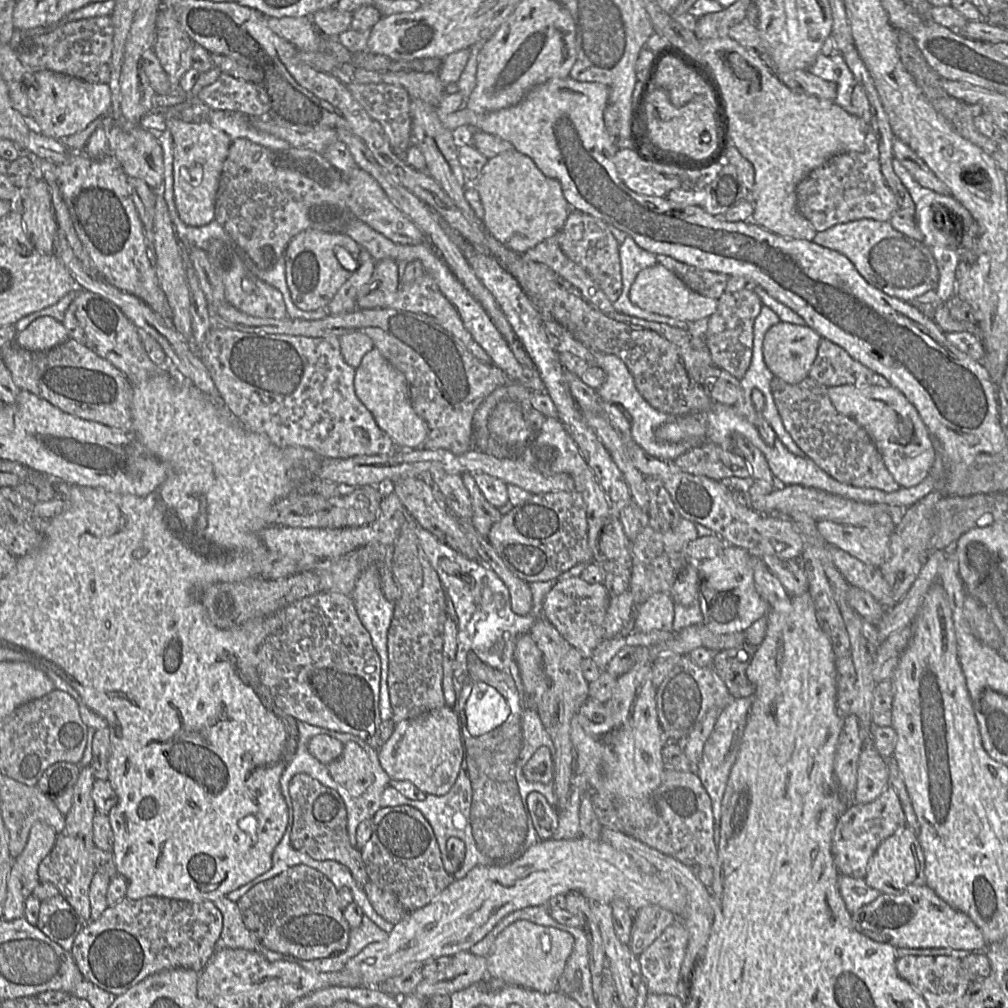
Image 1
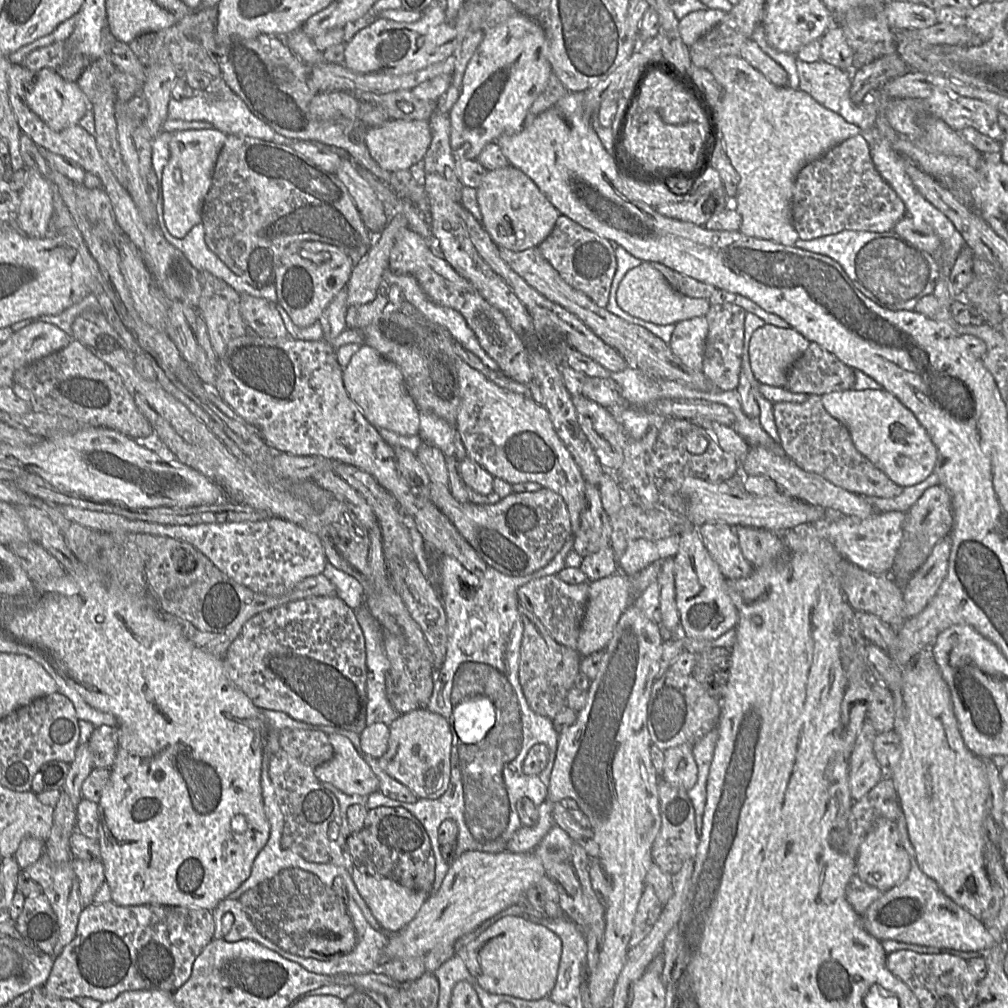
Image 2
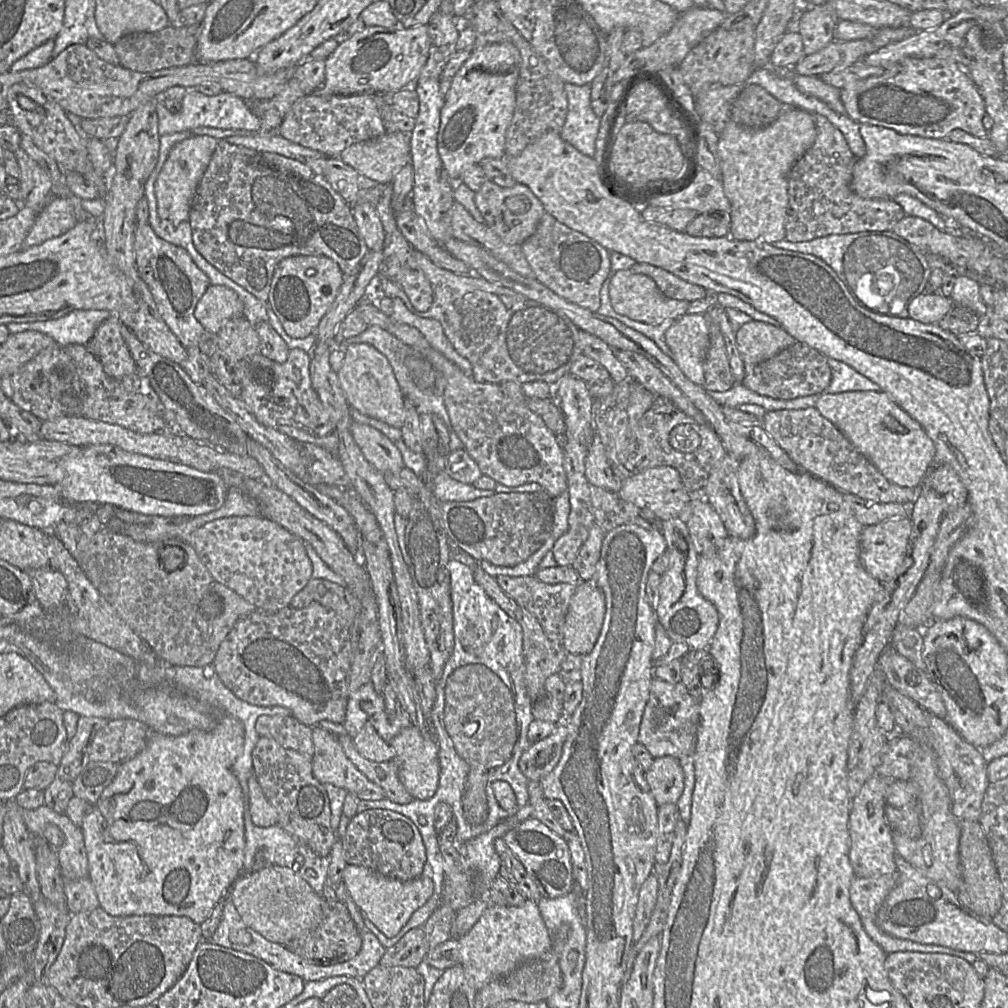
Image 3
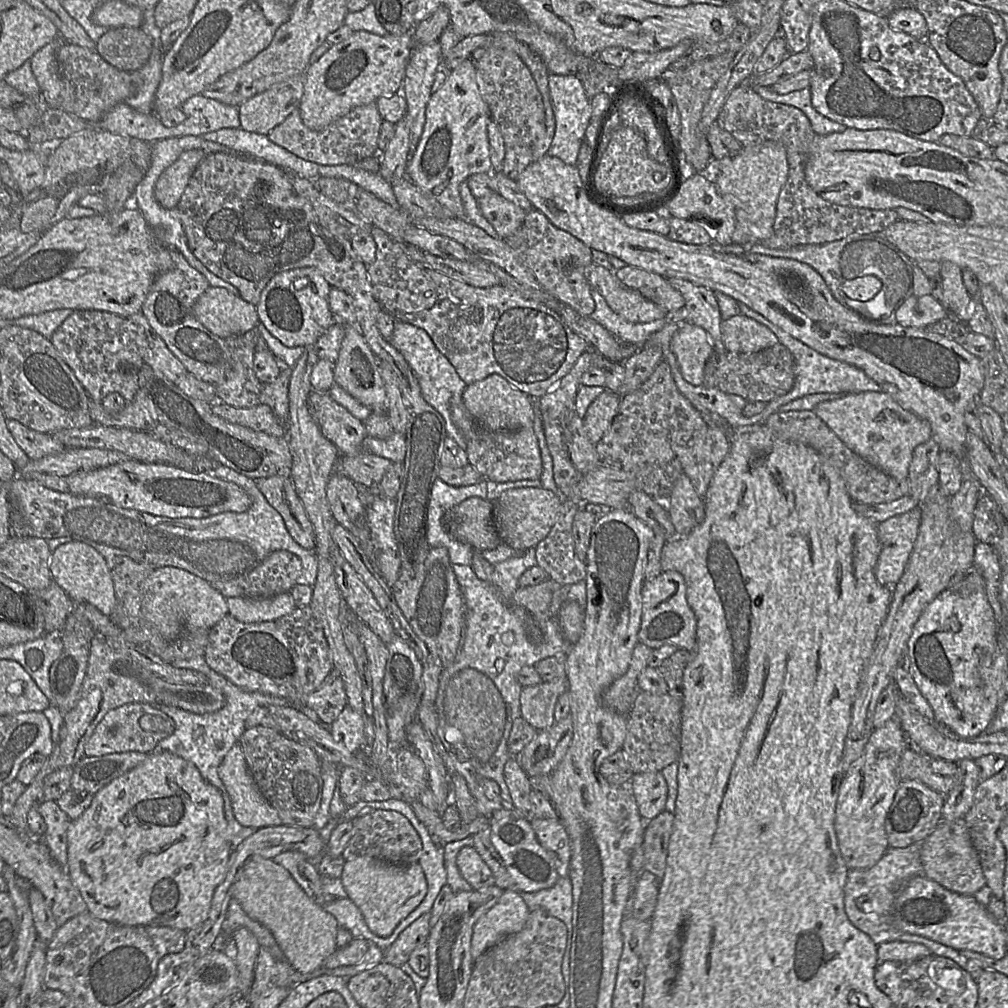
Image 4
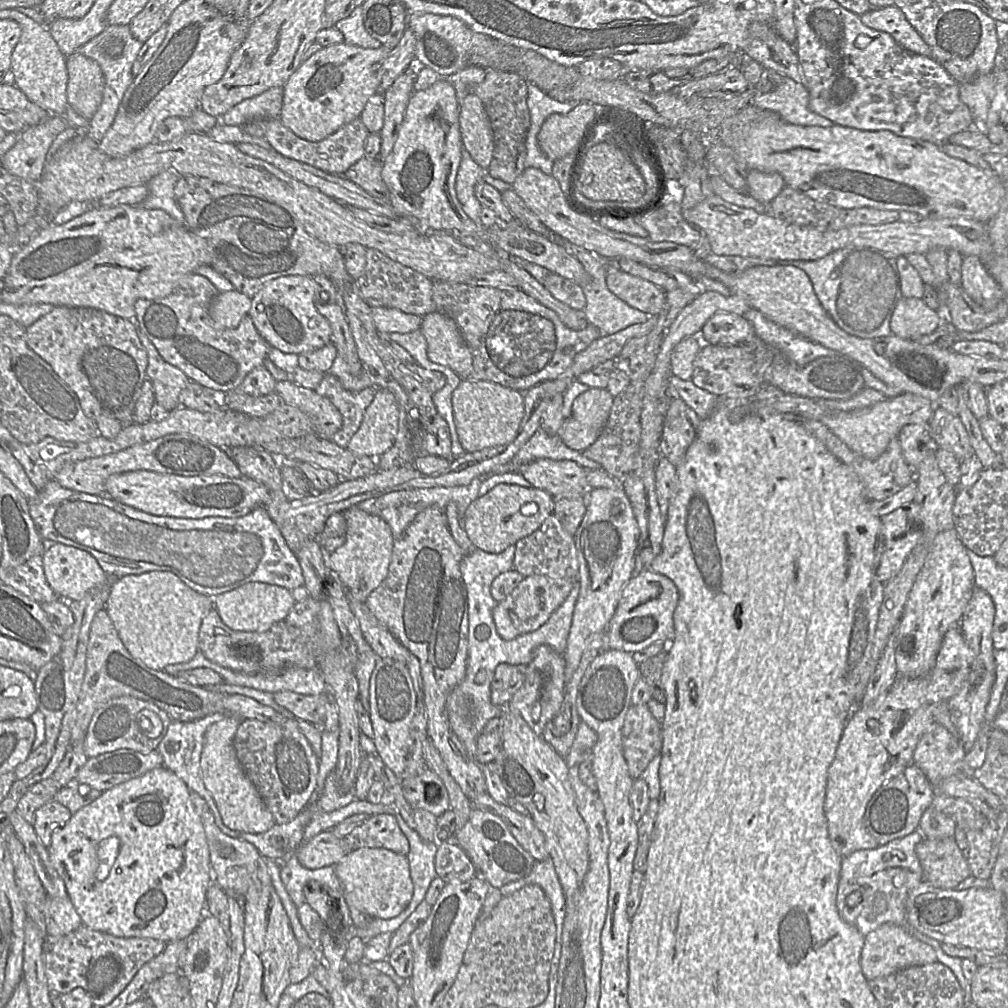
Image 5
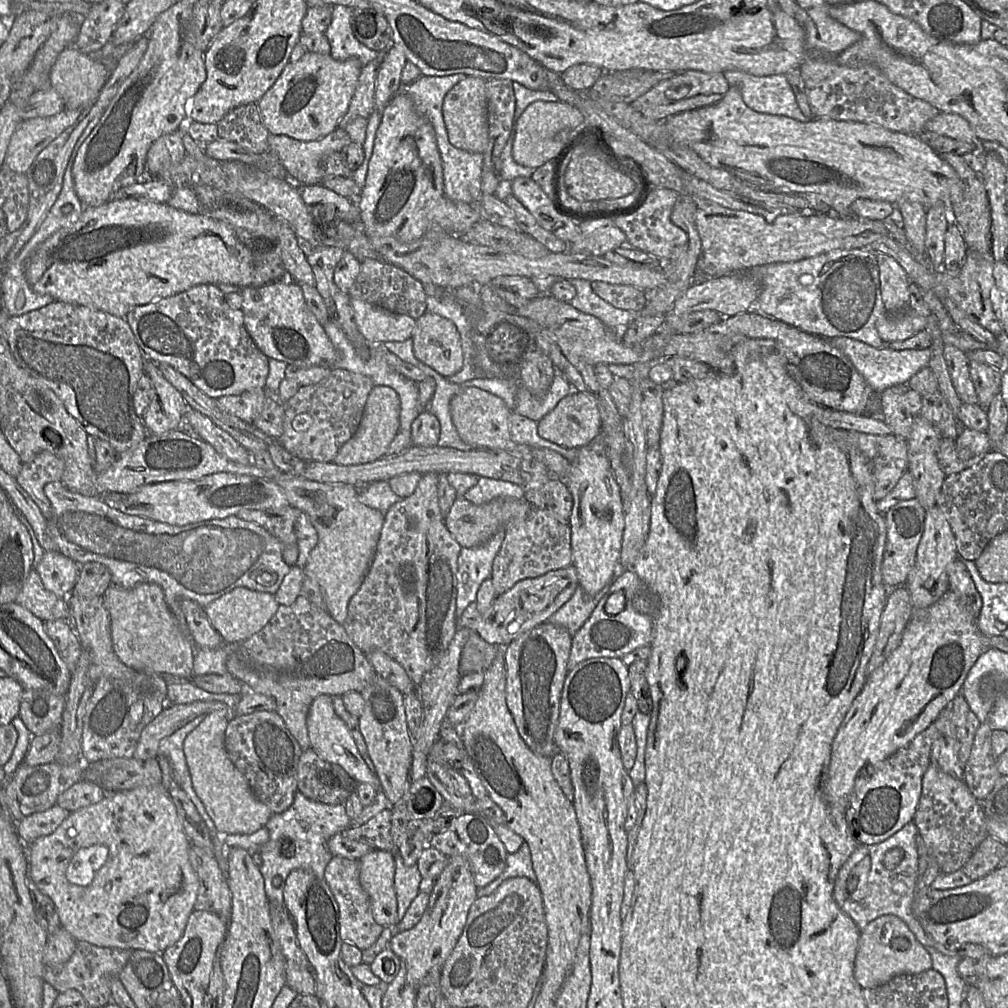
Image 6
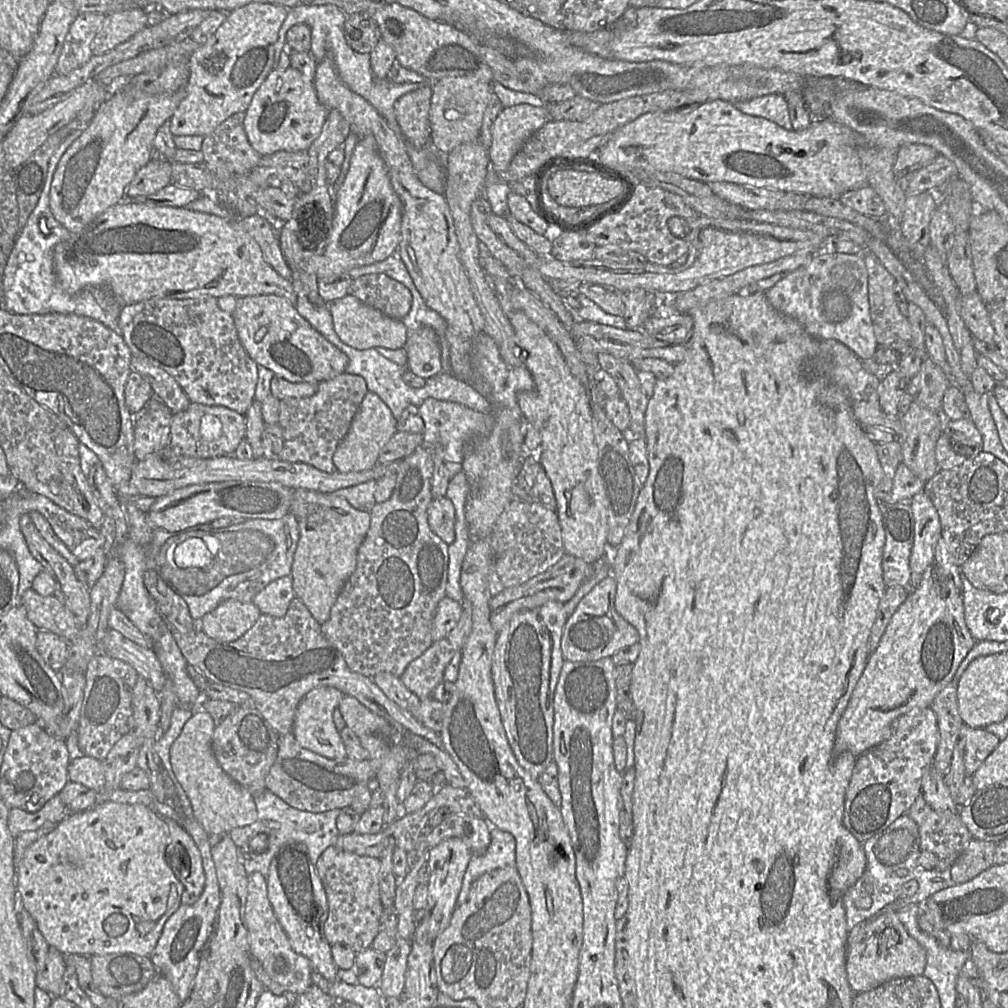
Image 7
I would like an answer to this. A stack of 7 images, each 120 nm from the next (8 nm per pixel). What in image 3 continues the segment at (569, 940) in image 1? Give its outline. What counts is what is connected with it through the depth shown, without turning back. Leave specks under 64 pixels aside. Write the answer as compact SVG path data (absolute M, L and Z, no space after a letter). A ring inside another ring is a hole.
M526 900L517 906L489 904L466 935L437 945L428 951L424 961L441 970L462 966L471 976L473 986L479 990L493 979L510 974L521 963L541 957L552 946L552 934L542 919L536 901Z

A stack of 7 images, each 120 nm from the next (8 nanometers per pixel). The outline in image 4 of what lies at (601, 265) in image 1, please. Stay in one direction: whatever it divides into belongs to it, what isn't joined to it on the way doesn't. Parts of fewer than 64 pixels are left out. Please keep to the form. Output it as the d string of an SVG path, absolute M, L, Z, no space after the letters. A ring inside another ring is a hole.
M536 209L527 213L521 227L505 242L520 261L533 273L541 287L583 316L590 316L595 310L584 270L592 263L592 249L572 234L555 227L548 218Z

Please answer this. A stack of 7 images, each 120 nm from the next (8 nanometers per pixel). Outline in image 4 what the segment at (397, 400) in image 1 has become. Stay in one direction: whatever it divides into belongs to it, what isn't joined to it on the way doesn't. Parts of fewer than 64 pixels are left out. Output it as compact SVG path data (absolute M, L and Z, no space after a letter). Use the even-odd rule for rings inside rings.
M345 324L345 336L338 359L335 362L334 380L361 404L371 410L386 413L386 392L379 372L378 358L367 345L356 326Z

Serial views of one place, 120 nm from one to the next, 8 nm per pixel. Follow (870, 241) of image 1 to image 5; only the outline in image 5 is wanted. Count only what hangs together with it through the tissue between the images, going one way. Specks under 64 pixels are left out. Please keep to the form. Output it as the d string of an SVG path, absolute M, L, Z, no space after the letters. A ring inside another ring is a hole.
M849 246L835 250L823 258L810 261L716 255L712 252L708 254L706 261L725 272L739 272L749 267L759 265L792 265L800 268L806 272L811 280L813 290L822 307L842 331L859 338L879 338L891 334L890 319L897 302L902 298L896 267L897 257L898 256L894 254L883 252L872 247Z

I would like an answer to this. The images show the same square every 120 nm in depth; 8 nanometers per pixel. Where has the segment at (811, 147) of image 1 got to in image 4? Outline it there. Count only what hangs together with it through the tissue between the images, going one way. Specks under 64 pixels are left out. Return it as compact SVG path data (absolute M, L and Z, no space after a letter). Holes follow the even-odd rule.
M766 141L742 146L740 153L734 157L712 158L707 168L698 173L713 181L722 194L732 199L736 208L734 243L750 247L774 234L777 201L789 174L787 152L783 145Z

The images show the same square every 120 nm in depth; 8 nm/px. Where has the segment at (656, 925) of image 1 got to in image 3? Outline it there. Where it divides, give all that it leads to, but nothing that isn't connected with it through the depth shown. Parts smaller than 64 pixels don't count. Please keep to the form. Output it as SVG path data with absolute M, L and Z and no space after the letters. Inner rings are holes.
M651 873L640 888L633 922L633 941L636 943L647 928L658 897L659 882Z

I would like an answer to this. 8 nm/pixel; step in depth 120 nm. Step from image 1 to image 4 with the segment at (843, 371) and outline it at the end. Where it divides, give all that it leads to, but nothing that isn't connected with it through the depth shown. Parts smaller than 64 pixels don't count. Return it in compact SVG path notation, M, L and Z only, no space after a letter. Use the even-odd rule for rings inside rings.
M782 344L749 354L726 352L723 356L718 356L715 388L739 396L747 402L769 402L788 393L794 382L793 357Z

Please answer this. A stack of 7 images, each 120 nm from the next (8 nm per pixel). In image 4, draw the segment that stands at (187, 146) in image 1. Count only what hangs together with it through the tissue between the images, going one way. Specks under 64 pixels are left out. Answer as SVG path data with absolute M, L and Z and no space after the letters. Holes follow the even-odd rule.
M202 149L185 151L159 177L155 197L165 209L176 208L193 173L206 157Z

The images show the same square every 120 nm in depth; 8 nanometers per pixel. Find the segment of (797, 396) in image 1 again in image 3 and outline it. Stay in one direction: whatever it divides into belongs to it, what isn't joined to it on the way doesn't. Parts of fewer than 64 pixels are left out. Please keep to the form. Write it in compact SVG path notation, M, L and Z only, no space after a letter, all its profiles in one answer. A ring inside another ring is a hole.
M816 407L766 412L761 425L803 471L844 493L873 502L905 505L911 505L917 495L918 489L902 487L888 481Z

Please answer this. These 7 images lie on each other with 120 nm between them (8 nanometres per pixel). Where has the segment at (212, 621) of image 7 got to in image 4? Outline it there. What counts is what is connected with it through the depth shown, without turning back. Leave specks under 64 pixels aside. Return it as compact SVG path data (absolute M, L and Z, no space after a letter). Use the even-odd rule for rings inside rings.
M290 593L269 598L227 598L228 615L242 623L259 623L277 620L295 611Z

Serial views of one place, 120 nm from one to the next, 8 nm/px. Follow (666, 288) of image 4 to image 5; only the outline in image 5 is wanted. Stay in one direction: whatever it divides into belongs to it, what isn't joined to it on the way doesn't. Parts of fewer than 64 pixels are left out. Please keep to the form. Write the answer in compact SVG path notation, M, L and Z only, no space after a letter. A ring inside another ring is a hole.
M606 266L606 286L630 307L656 316L665 304L665 291L657 285L619 269Z

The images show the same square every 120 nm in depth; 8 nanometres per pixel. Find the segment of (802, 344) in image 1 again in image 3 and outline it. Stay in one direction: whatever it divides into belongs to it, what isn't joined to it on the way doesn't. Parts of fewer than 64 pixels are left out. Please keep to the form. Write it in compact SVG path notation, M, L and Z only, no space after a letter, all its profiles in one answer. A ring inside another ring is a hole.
M756 320L743 324L735 333L735 340L745 371L796 343L782 327Z

